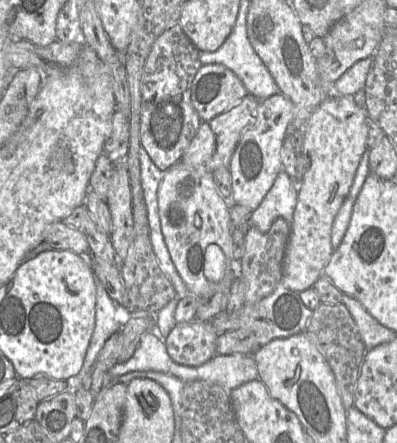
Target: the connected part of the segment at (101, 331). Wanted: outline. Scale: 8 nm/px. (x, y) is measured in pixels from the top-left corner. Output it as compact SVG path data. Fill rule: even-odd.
M96 276L95 287L95 327L79 376L91 374L97 356L106 340L112 334L118 333L124 324L131 318L130 312L124 306L116 305L115 301L108 295Z

